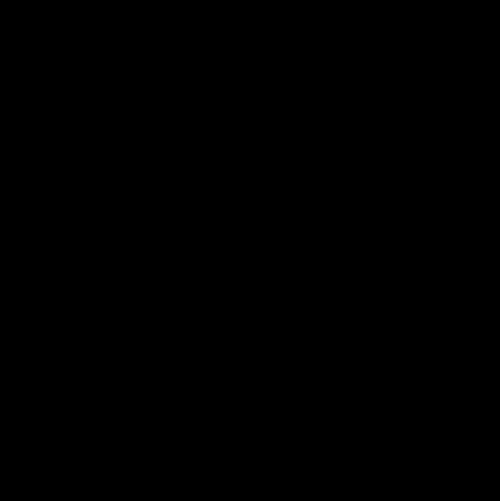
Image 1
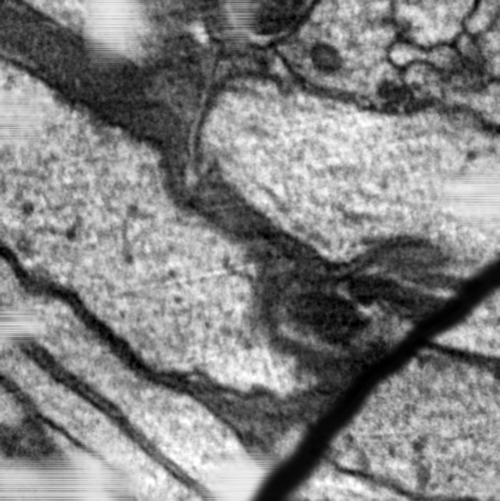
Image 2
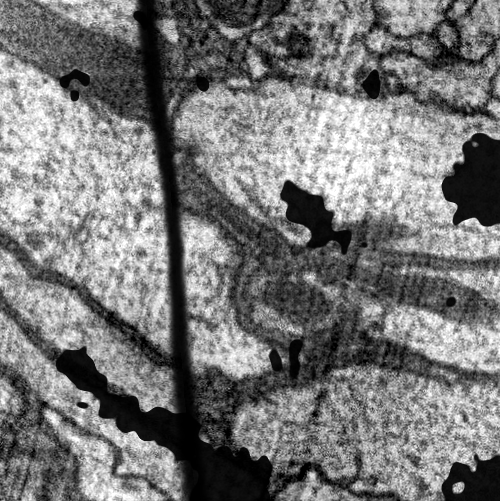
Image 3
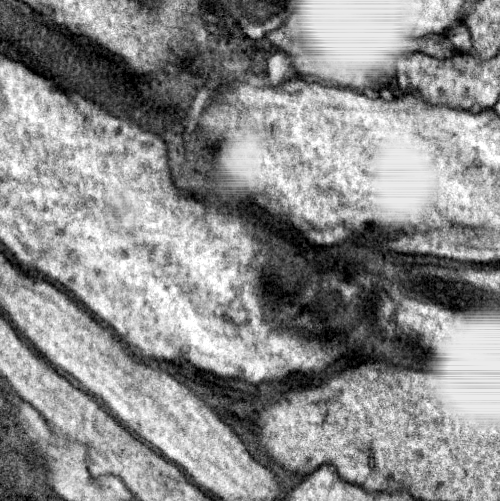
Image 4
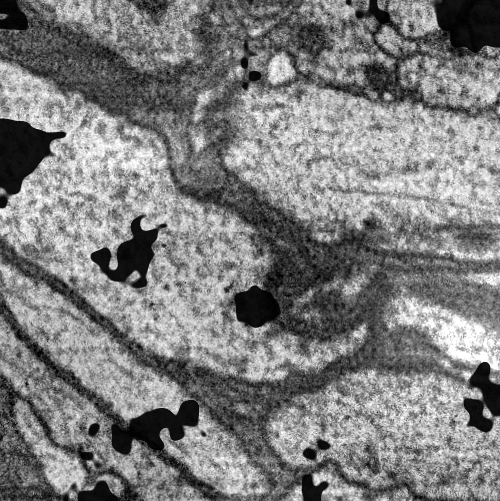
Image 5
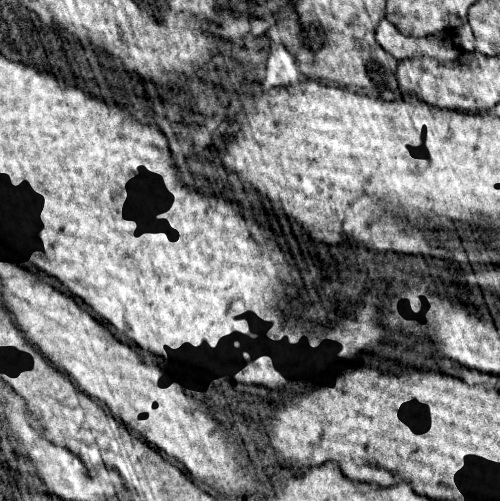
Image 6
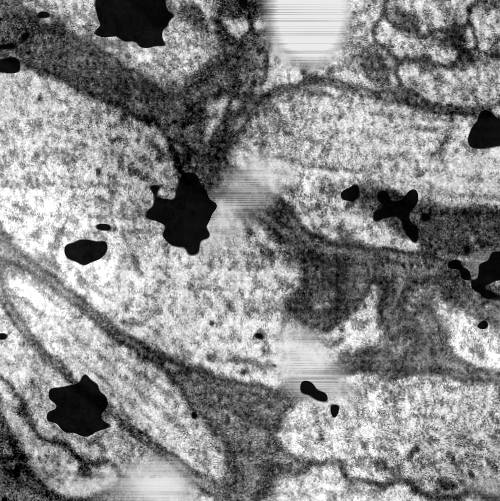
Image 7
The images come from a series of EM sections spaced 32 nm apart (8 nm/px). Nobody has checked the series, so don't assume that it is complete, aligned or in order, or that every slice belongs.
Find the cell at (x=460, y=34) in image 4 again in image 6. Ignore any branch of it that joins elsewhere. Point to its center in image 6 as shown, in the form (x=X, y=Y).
(x=465, y=41)

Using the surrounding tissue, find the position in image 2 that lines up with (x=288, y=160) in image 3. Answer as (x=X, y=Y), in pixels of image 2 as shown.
(x=322, y=176)

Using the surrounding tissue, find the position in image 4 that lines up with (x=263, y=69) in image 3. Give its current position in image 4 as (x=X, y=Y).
(x=281, y=68)

